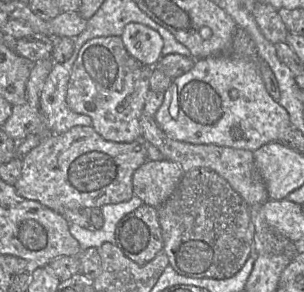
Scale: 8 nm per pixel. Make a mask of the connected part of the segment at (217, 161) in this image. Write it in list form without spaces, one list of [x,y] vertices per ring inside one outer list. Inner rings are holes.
[[[142,114],[140,118],[140,127],[142,138],[153,144],[166,160],[178,163],[184,173],[196,168],[206,168],[216,172],[232,186],[248,206],[263,205],[269,200],[265,181],[256,167],[252,151],[215,144],[191,144],[175,140],[157,125],[154,118],[145,114]]]

